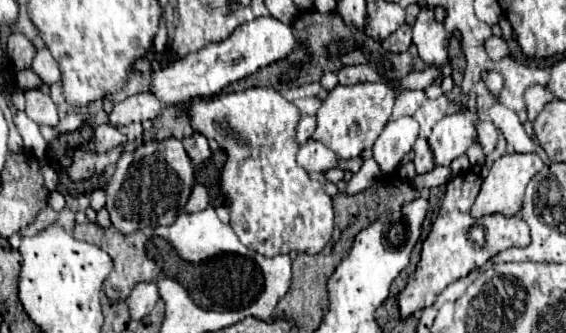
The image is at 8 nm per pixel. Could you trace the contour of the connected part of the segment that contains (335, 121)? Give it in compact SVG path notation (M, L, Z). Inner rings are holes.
M354 84L354 86L336 86L326 102L322 102L318 110L318 128L314 132L314 140L318 136L326 136L326 146L334 150L338 158L356 158L366 148L372 148L380 132L384 130L386 122L392 116L394 90L386 84Z

